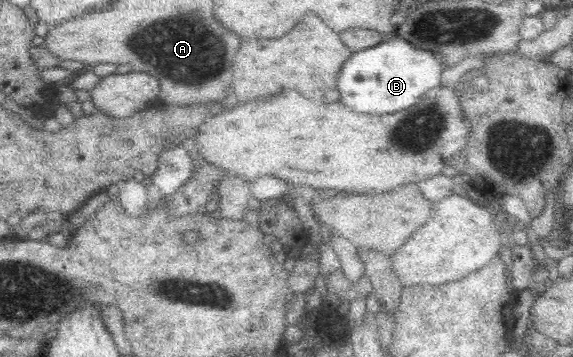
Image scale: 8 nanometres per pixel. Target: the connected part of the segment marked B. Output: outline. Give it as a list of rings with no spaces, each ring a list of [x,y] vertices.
[[[393,40],[393,42],[381,42],[363,52],[355,52],[341,68],[337,78],[337,90],[341,104],[349,106],[355,112],[363,114],[393,114],[393,112],[409,111],[415,107],[429,92],[431,88],[440,86],[440,77],[444,70],[443,59],[431,51],[421,51],[419,48],[405,42],[405,40]]]

